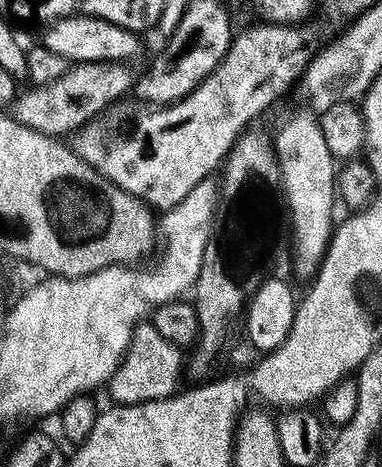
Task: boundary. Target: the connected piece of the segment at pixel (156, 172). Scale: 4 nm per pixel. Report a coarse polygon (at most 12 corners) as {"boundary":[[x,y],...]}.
{"boundary":[[306,25],[232,37],[189,96],[71,149],[156,211],[181,204],[317,53]]}

